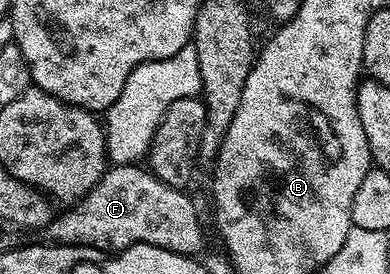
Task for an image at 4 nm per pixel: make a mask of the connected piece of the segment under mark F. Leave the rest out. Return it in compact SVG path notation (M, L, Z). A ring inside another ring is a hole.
M118 164L110 167L106 171L105 176L100 180L91 191L82 198L82 200L76 201L72 206L66 207L65 212L62 214L54 215L53 221L51 221L47 227L43 230L43 236L46 241L54 244L75 244L83 248L99 248L102 250L120 250L122 248L129 248L132 244L150 244L151 246L159 246L161 250L171 250L172 252L178 252L184 256L196 257L197 251L205 244L205 232L201 229L201 220L197 217L197 208L184 196L185 192L180 188L173 188L169 184L165 184L163 181L158 180L151 171L146 170L144 167L138 166L137 164Z

